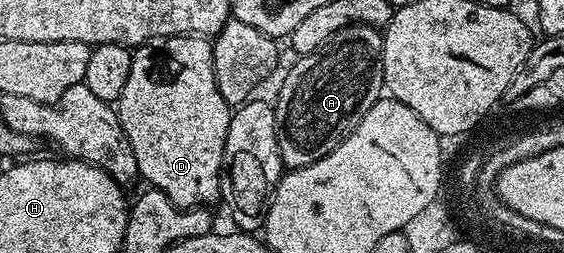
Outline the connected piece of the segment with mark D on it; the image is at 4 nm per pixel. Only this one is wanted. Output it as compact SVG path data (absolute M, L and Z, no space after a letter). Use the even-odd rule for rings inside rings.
M165 36L158 40L149 40L146 44L140 44L132 51L131 69L129 79L125 82L125 90L117 101L117 111L119 121L129 138L129 146L133 146L133 158L137 158L137 170L142 179L147 179L146 183L153 188L160 188L164 194L178 206L178 208L202 208L211 206L211 203L220 199L219 194L219 171L223 161L223 151L225 150L225 138L229 134L229 122L233 111L232 105L221 98L217 90L217 82L213 74L213 50L212 41L206 36Z

